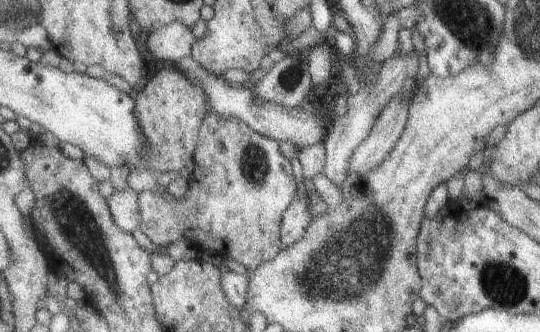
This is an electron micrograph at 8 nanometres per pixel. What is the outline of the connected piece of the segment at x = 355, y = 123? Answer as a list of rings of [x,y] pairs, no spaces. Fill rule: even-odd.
[[[414,51],[407,55],[399,53],[398,56],[389,58],[381,66],[375,83],[361,86],[353,95],[348,94],[348,114],[345,114],[343,117],[334,118],[334,124],[332,124],[329,135],[324,142],[327,161],[325,162],[323,173],[341,189],[348,176],[347,171],[349,170],[349,164],[355,150],[367,139],[367,136],[370,136],[370,133],[377,125],[380,115],[384,112],[385,106],[395,95],[401,92],[406,80],[410,77],[418,76],[420,56],[426,57],[426,54],[418,55]]]

